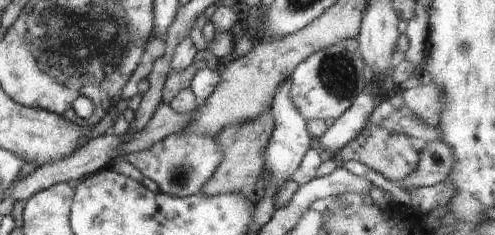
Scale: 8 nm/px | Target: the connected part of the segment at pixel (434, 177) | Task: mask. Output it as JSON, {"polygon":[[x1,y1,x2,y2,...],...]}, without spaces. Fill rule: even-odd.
{"polygon":[[443,140,429,141,419,154,420,159,415,172,397,184,405,190,439,184,447,180,453,170,456,156,453,149]]}

